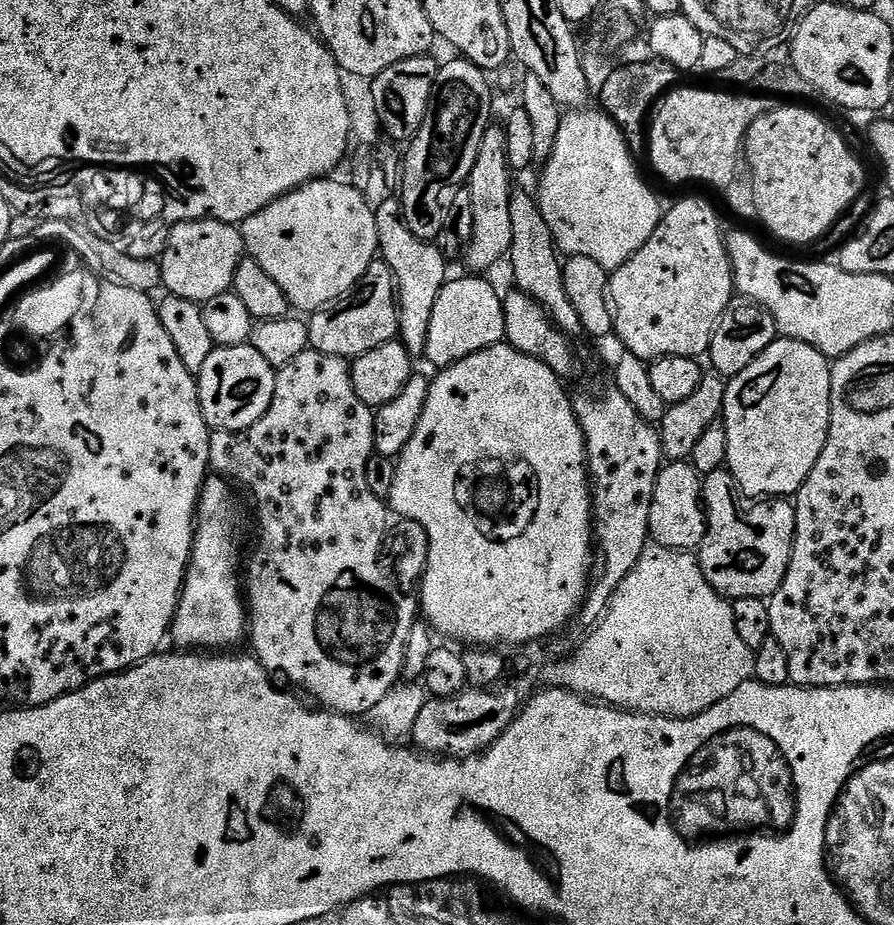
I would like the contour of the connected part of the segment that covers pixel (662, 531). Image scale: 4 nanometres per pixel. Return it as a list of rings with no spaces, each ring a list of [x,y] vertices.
[[[668,462],[663,465],[654,486],[654,498],[650,502],[650,526],[648,535],[652,544],[657,544],[670,550],[678,550],[682,554],[691,553],[699,549],[704,541],[704,535],[708,529],[708,521],[704,511],[702,499],[702,476],[688,462]]]

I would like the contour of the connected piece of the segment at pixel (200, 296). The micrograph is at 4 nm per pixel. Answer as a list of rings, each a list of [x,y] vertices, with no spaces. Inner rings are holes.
[[[221,220],[178,222],[178,226],[170,230],[170,238],[158,257],[160,283],[167,295],[186,298],[202,306],[210,298],[218,298],[218,294],[231,289],[234,274],[245,256],[244,235],[237,225]]]

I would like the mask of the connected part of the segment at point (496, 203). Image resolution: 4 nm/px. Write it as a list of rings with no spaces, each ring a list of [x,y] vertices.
[[[490,126],[485,130],[482,146],[478,146],[478,162],[470,174],[468,184],[472,190],[474,206],[474,234],[466,249],[466,261],[473,273],[484,274],[501,259],[507,257],[512,249],[512,231],[510,230],[510,198],[514,191],[512,185],[513,169],[508,167],[506,155],[506,134],[503,127]]]

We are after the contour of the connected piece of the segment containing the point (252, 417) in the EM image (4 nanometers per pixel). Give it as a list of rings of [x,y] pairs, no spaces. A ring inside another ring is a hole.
[[[249,343],[229,348],[213,347],[210,358],[206,358],[206,366],[202,366],[198,374],[200,405],[209,429],[217,432],[241,432],[254,426],[254,422],[258,422],[258,418],[262,418],[262,414],[270,410],[270,402],[274,398],[276,374],[277,369],[272,368],[270,362],[266,362],[266,358],[262,358],[262,354],[258,354],[258,350],[254,350]]]

